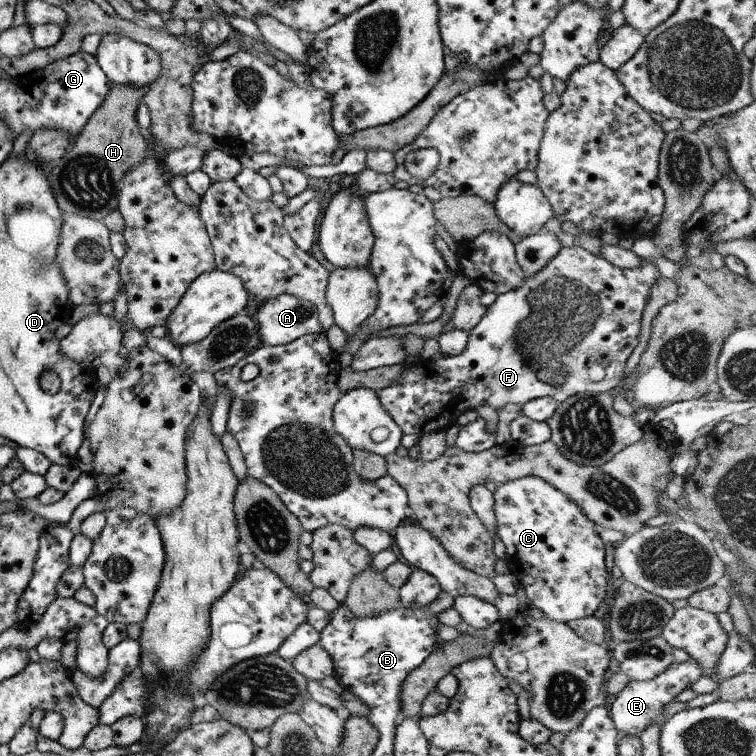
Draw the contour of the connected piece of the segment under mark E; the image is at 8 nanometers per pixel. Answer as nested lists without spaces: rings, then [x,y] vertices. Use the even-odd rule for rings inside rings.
[[[694,656],[686,662],[678,664],[673,662],[659,676],[648,681],[630,680],[618,694],[613,698],[610,704],[610,717],[612,723],[616,726],[620,736],[639,736],[644,728],[656,722],[664,722],[664,706],[676,700],[676,696],[685,689],[691,688],[704,675],[704,670],[700,664],[694,660]]]

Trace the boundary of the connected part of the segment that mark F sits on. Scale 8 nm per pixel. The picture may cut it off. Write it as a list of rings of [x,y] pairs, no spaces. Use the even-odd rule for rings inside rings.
[[[580,246],[562,247],[540,272],[528,276],[520,288],[498,295],[496,302],[486,307],[482,320],[468,334],[464,352],[408,364],[394,384],[378,390],[376,396],[383,410],[390,414],[403,434],[422,437],[440,430],[447,431],[461,414],[474,411],[482,404],[488,404],[498,412],[506,404],[524,406],[541,397],[551,397],[560,404],[587,391],[615,393],[626,377],[627,361],[638,346],[650,288],[662,277],[652,262],[640,262],[638,268],[625,270]]]

